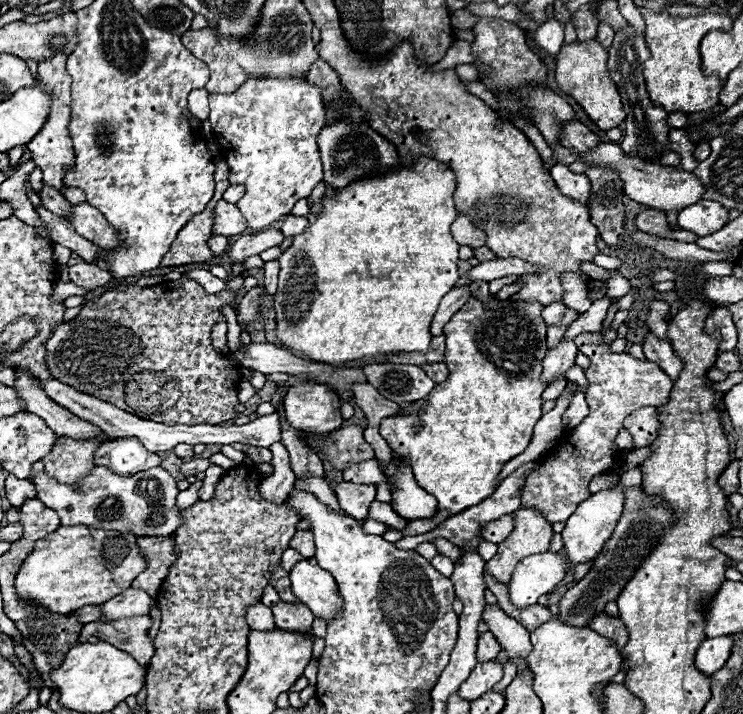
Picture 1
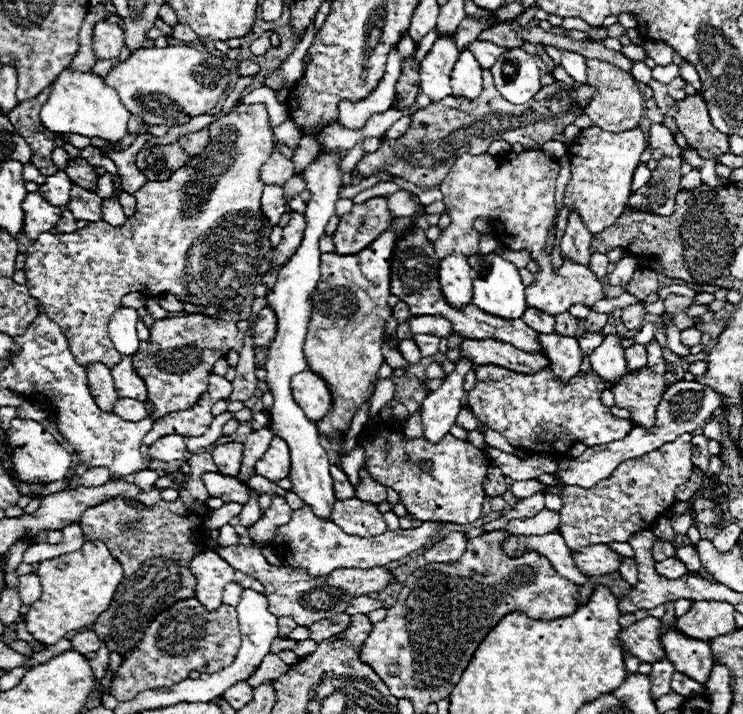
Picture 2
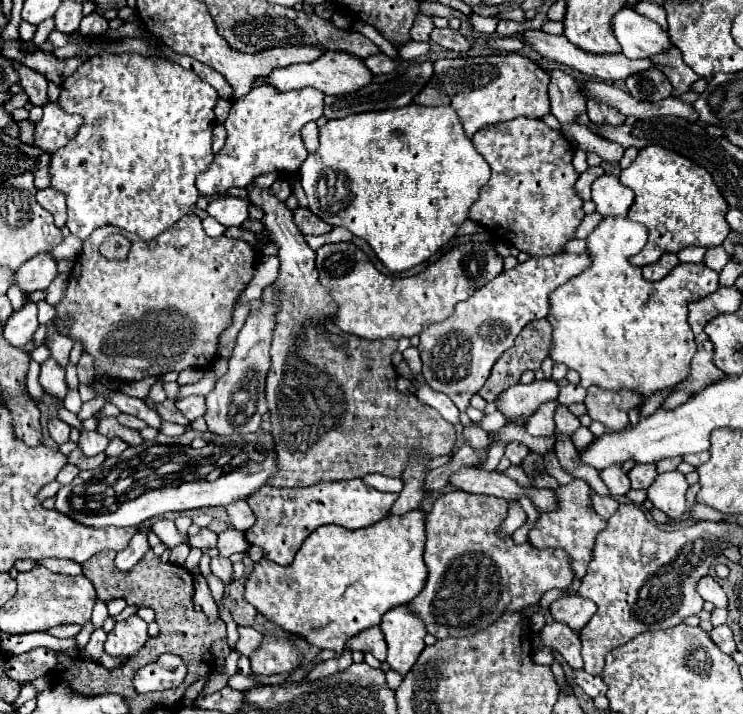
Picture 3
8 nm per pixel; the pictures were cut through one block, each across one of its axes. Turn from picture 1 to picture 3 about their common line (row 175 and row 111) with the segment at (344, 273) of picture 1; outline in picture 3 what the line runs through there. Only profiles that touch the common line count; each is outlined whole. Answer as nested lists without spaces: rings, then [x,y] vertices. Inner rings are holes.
[[[416,104],[398,108],[398,110],[388,110],[388,112],[368,112],[368,114],[354,114],[354,116],[340,118],[340,120],[328,120],[320,128],[320,148],[316,150],[316,154],[310,154],[306,158],[306,162],[302,164],[302,168],[300,168],[300,182],[302,182],[302,188],[304,188],[306,196],[308,196],[308,208],[318,218],[322,218],[324,222],[328,222],[330,226],[348,228],[354,236],[366,240],[372,246],[372,250],[376,252],[376,256],[382,260],[382,264],[390,272],[410,270],[412,266],[418,266],[418,264],[426,262],[446,242],[450,242],[456,236],[456,230],[460,228],[460,224],[468,218],[470,206],[478,200],[480,188],[488,182],[488,178],[490,178],[488,162],[474,150],[470,138],[466,138],[456,112],[452,108],[448,108],[448,106],[428,108],[428,106],[416,106]]]

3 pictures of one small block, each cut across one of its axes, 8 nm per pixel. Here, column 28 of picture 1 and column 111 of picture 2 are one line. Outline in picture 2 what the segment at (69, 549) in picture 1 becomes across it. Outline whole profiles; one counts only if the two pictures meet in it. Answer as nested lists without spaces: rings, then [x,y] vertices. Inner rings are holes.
[[[100,540],[86,542],[76,552],[62,554],[62,556],[58,556],[54,560],[40,562],[38,568],[36,568],[36,574],[40,578],[40,582],[42,582],[42,598],[36,604],[32,604],[30,612],[26,614],[26,628],[38,642],[42,642],[46,646],[56,644],[60,638],[64,638],[72,630],[82,630],[82,628],[92,626],[98,620],[98,616],[110,606],[110,602],[114,598],[114,592],[116,592],[116,588],[118,588],[118,584],[122,582],[122,576],[124,576],[122,564],[108,552],[106,544],[100,542]],[[60,562],[66,562],[64,570],[58,568]]]

